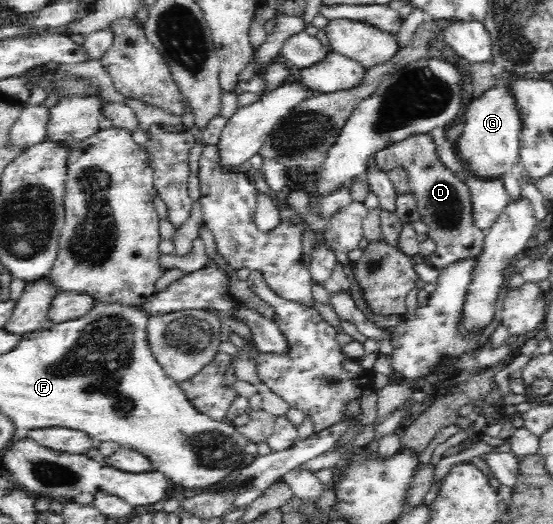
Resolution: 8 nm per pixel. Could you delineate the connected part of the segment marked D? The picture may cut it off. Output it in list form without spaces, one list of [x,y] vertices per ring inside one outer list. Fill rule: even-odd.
[[[427,134],[407,137],[400,143],[377,153],[374,167],[378,173],[384,175],[398,168],[405,169],[409,173],[417,207],[422,215],[420,219],[429,227],[428,237],[437,244],[437,249],[428,256],[431,266],[441,271],[455,263],[473,260],[482,253],[486,231],[481,231],[473,225],[469,187],[443,164],[433,138]]]

